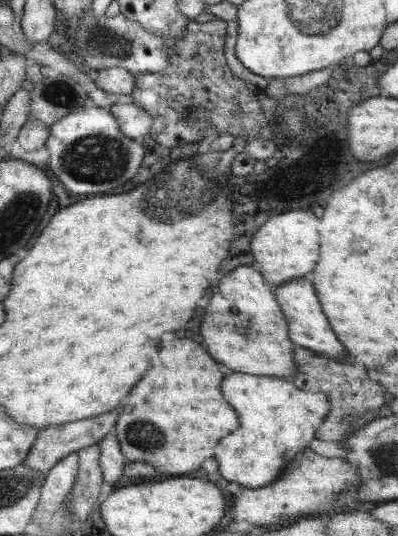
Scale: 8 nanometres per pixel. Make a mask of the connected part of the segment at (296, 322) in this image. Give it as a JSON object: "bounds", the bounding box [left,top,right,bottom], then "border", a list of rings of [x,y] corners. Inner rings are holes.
{"bounds":[272,279,344,359],"border":[[[304,279],[288,280],[277,287],[272,287],[272,290],[274,297],[276,297],[276,303],[278,303],[288,325],[288,339],[294,345],[300,345],[300,347],[316,351],[316,353],[324,353],[330,359],[344,355],[344,349],[338,343],[338,339],[334,337],[334,333],[330,331],[330,327],[328,327],[328,323],[320,311],[320,305],[316,301],[316,295],[312,291],[312,285],[308,281],[304,281]]]}

